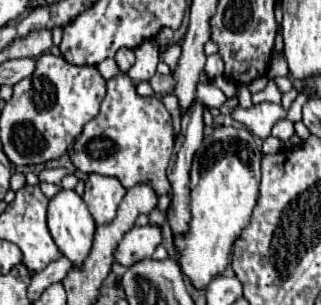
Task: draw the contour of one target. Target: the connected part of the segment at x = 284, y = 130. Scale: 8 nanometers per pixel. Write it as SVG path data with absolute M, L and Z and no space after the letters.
M288 119L278 121L278 123L274 125L274 129L272 129L272 135L274 135L274 137L278 137L280 141L288 143L288 141L290 141L290 137L294 135L294 127L292 127L292 123L290 123Z

